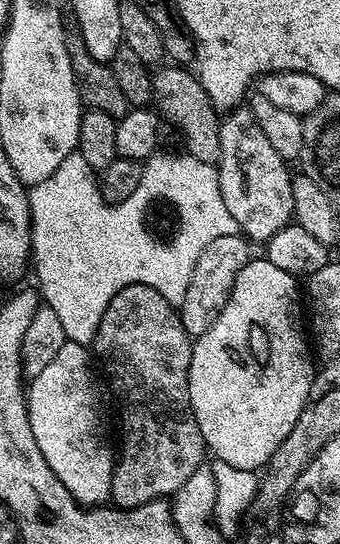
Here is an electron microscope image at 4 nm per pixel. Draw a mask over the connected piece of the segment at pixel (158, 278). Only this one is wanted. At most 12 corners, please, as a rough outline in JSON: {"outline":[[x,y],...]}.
{"outline":[[155,152],[109,205],[69,154],[29,187],[32,270],[89,347],[132,284],[181,307],[239,233],[217,169]]}

